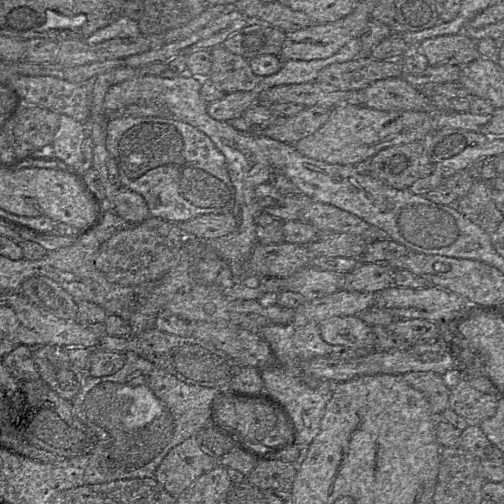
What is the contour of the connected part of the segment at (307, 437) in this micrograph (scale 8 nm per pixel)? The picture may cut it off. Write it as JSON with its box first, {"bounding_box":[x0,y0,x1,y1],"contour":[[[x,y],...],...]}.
{"bounding_box":[259,324,348,461],"contour":[[[307,324],[303,327],[271,325],[262,328],[259,335],[268,342],[276,357],[275,366],[260,370],[264,390],[280,400],[288,410],[297,429],[297,447],[302,461],[309,445],[319,433],[320,423],[335,384],[327,379],[306,375],[300,368],[300,363],[315,357],[339,354],[348,347],[326,343],[320,335],[318,324]]]}

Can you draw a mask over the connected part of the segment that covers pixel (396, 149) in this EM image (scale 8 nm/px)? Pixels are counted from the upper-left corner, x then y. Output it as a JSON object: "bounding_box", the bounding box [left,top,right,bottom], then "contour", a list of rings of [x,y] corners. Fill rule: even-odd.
{"bounding_box":[370,141,434,189],"contour":[[[423,141],[387,147],[371,158],[370,176],[396,189],[409,189],[417,180],[434,172]]]}

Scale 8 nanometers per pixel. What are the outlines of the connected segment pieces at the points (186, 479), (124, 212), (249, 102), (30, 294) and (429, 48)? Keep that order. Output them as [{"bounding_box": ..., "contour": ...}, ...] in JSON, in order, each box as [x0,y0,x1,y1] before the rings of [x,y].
[{"bounding_box":[154,435,220,497],"contour":[[[193,435],[173,447],[161,461],[154,478],[166,492],[177,497],[191,486],[201,475],[220,465],[220,458],[208,454],[197,442]]]},{"bounding_box":[108,188,150,224],"contour":[[[118,188],[108,209],[131,224],[139,224],[150,217],[148,205],[142,195],[127,188]]]},{"bounding_box":[207,89,259,122],"contour":[[[259,89],[226,94],[222,99],[207,104],[207,113],[215,120],[228,122],[239,117],[259,100]]]},{"bounding_box":[19,276,77,319],"contour":[[[45,276],[25,280],[19,293],[38,308],[61,319],[75,319],[77,302],[58,283]]]},{"bounding_box":[417,33,479,66],"contour":[[[466,33],[425,39],[417,47],[427,57],[429,66],[463,66],[479,59],[476,41]]]}]

